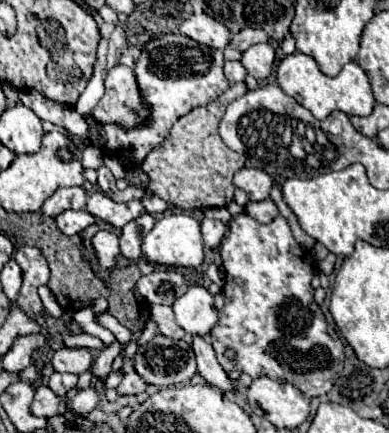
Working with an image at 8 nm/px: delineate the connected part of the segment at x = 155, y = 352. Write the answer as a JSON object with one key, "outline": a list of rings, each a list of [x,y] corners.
{"outline":[[[157,335],[135,353],[135,371],[147,385],[169,387],[183,383],[197,373],[195,353],[191,351],[191,337],[171,339]]]}

